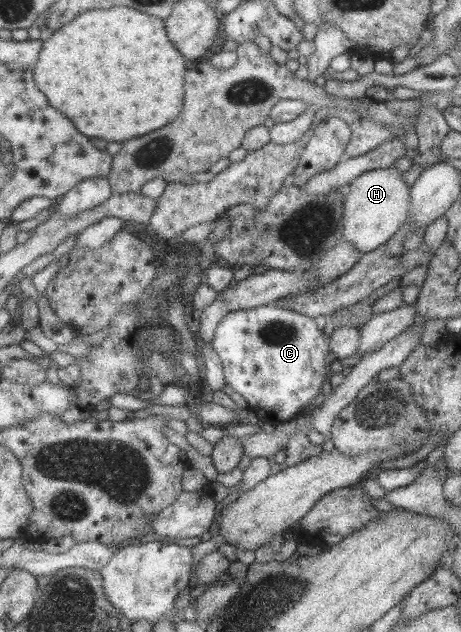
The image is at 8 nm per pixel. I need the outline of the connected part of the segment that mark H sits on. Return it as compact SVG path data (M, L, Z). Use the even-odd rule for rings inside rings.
M394 166L363 172L346 190L342 228L344 241L362 254L386 246L393 234L406 223L410 209L410 186Z

